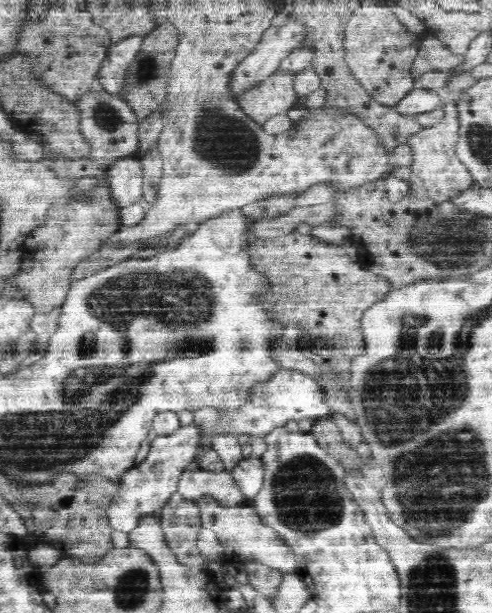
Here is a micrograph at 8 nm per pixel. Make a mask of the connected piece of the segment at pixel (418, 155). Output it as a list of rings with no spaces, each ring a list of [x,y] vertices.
[[[450,98],[444,108],[444,117],[439,124],[409,135],[405,145],[411,152],[411,194],[417,198],[429,198],[432,201],[451,201],[459,193],[476,183],[469,168],[460,160],[456,147],[459,137],[458,113],[455,109],[454,98]]]

